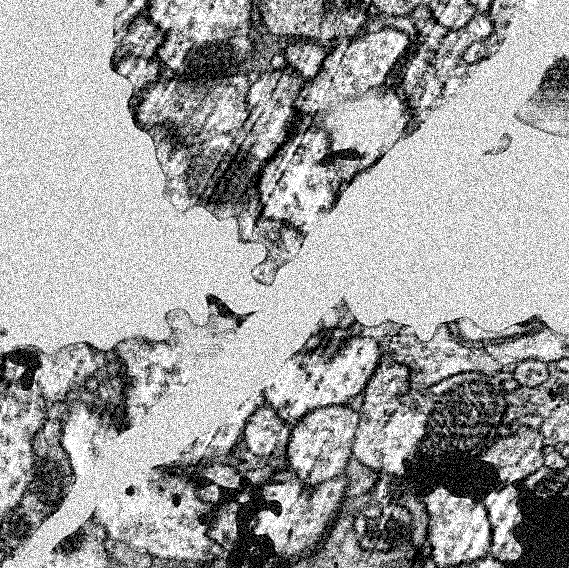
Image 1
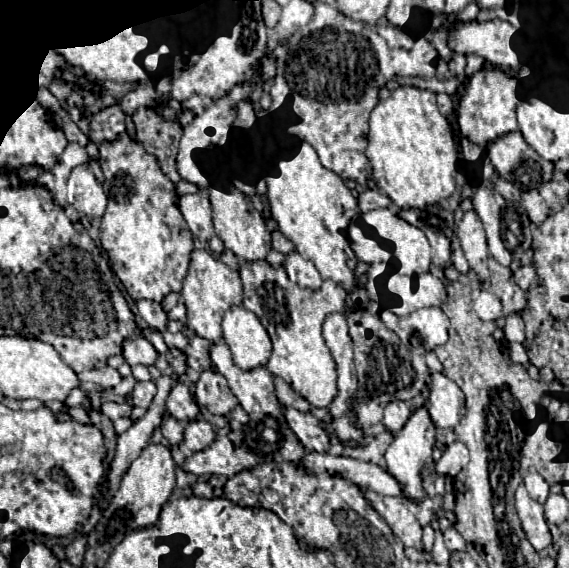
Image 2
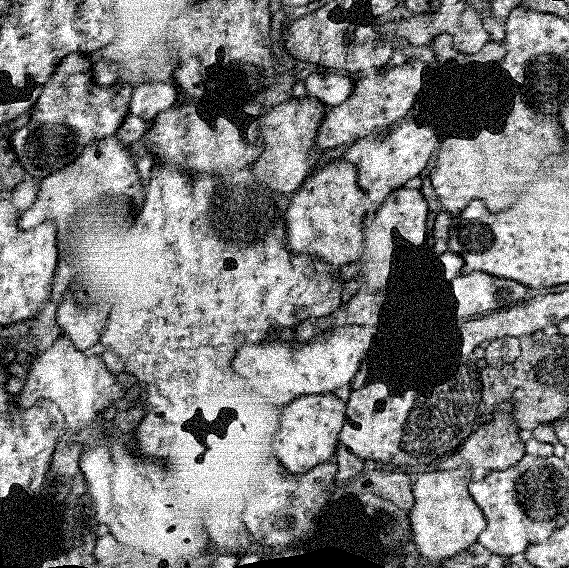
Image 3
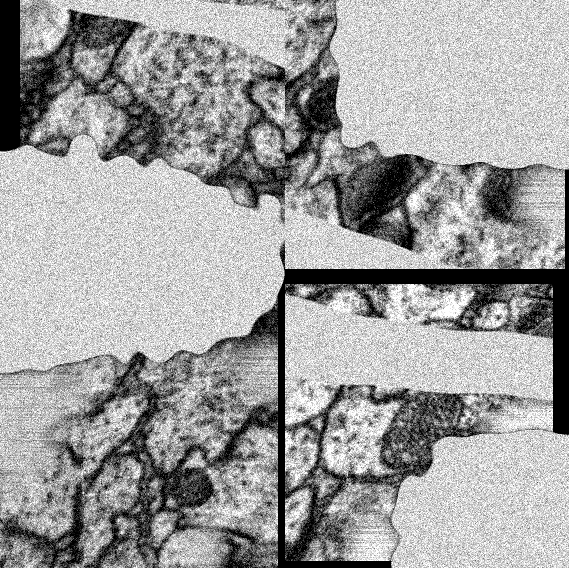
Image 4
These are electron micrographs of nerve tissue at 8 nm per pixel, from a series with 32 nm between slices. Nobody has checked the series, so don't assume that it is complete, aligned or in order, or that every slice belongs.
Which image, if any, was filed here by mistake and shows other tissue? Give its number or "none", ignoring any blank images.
2

